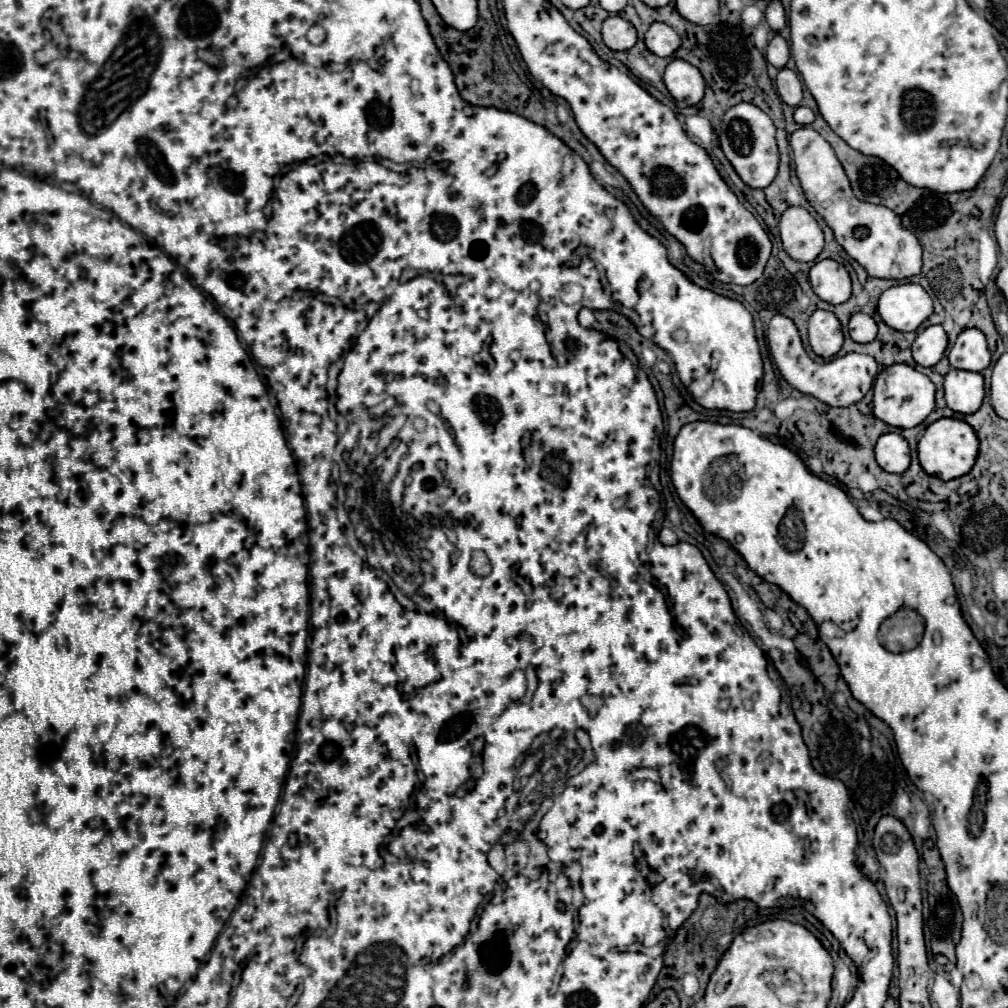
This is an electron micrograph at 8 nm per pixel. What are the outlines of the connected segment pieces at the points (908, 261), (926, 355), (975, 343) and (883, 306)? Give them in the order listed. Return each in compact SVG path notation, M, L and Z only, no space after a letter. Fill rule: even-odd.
M800 128L790 136L790 146L794 152L796 176L806 200L832 228L836 242L868 272L868 276L902 280L920 274L922 248L916 236L910 230L902 228L900 218L886 206L860 202L852 194L842 164L838 162L830 144L818 132L814 132L812 128Z
M928 326L926 330L922 330L916 336L916 340L912 344L914 362L924 368L934 366L942 358L946 346L948 346L948 336L946 336L944 328L942 326Z
M976 328L960 332L948 354L948 360L958 370L968 370L968 372L986 370L990 366L990 350L986 344L986 336Z
M896 284L882 292L878 314L892 330L914 332L932 314L932 298L918 284Z

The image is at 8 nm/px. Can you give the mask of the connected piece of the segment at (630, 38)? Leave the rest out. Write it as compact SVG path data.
M610 16L602 22L602 40L610 50L630 50L636 44L636 28L620 18Z

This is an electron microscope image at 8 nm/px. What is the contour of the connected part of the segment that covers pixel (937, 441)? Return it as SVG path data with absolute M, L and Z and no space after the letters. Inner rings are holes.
M940 418L940 420L932 422L926 428L924 438L918 442L920 466L928 474L942 478L942 480L952 480L952 478L968 474L974 464L976 452L978 452L978 438L976 438L972 426L968 426L966 422L956 420L956 418Z

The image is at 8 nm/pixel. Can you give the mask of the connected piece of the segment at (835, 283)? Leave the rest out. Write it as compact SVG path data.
M834 260L816 262L810 270L810 284L816 296L828 304L842 304L852 292L846 268Z

